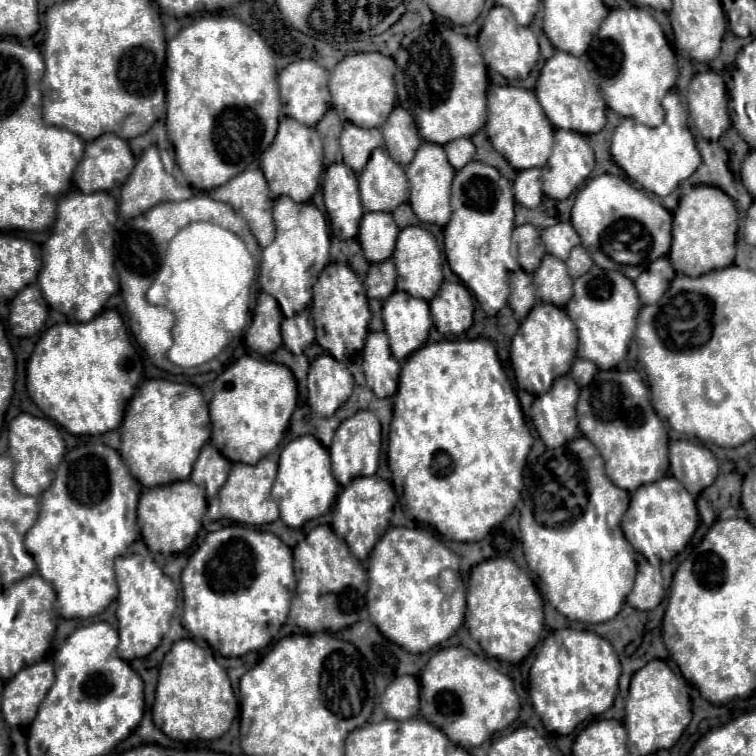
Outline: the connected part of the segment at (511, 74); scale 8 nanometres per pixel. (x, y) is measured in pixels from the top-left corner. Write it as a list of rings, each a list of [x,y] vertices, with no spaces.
[[[494,6],[488,12],[488,18],[486,18],[477,40],[488,68],[502,74],[508,80],[526,80],[538,62],[538,40],[534,36],[534,32],[530,28],[516,24],[516,18],[504,6]]]

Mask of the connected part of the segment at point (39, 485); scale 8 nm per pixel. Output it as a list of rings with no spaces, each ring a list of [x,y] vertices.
[[[18,414],[10,422],[10,458],[14,460],[14,484],[22,494],[40,496],[54,480],[54,466],[64,458],[64,438],[52,420],[36,418],[32,414]]]

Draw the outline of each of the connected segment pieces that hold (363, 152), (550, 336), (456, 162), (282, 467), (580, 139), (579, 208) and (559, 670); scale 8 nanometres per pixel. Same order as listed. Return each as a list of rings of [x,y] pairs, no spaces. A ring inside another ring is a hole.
[[[348,122],[340,134],[340,150],[344,154],[344,164],[348,164],[354,172],[362,172],[372,150],[382,144],[382,132],[378,128],[366,130]]]
[[[536,304],[520,324],[510,346],[510,360],[518,388],[536,396],[548,392],[556,378],[570,372],[572,360],[576,358],[576,346],[576,326],[568,320],[568,314],[552,304]]]
[[[458,138],[458,140],[454,140],[454,142],[448,142],[448,144],[444,146],[444,150],[446,150],[448,162],[450,162],[456,170],[460,170],[464,164],[468,164],[468,162],[474,158],[474,152],[476,152],[476,148],[474,148],[474,144],[472,144],[470,138]]]
[[[298,436],[282,448],[278,462],[278,476],[270,496],[280,506],[280,520],[286,526],[300,528],[304,522],[326,514],[340,490],[342,488],[334,480],[330,470],[328,448],[322,446],[320,440],[316,440],[314,436]]]
[[[556,130],[552,156],[542,168],[544,194],[554,200],[566,200],[590,176],[594,166],[594,152],[586,136]]]
[[[602,174],[602,176],[592,178],[578,192],[576,202],[572,206],[572,226],[580,234],[582,246],[588,250],[588,254],[592,256],[592,260],[600,268],[604,268],[604,270],[620,270],[624,276],[628,276],[628,278],[634,280],[636,276],[640,276],[644,272],[642,266],[622,266],[622,264],[616,264],[598,246],[600,244],[600,234],[604,232],[604,228],[608,228],[614,220],[622,220],[622,218],[636,220],[652,236],[652,244],[650,244],[650,250],[648,250],[648,260],[654,261],[656,258],[668,254],[671,246],[672,214],[660,202],[654,202],[646,192],[638,190],[636,186],[632,186],[624,178],[612,176],[612,174]]]
[[[574,627],[554,630],[540,646],[530,668],[530,700],[548,732],[570,734],[588,716],[606,712],[618,692],[620,662],[602,636]]]

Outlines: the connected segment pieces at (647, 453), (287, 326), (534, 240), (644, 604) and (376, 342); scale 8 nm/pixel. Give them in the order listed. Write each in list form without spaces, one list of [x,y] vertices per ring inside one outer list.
[[[636,370],[598,372],[578,400],[580,432],[592,440],[606,462],[606,476],[628,492],[668,474],[668,432],[650,404],[650,390]]]
[[[302,312],[294,318],[284,318],[282,340],[292,354],[302,354],[304,348],[314,342],[314,326],[310,322],[308,312]]]
[[[524,224],[524,226],[518,226],[512,234],[512,240],[518,244],[518,264],[528,272],[532,274],[540,260],[544,258],[544,244],[540,240],[540,232],[536,226],[532,224]]]
[[[640,560],[636,584],[628,596],[628,604],[638,610],[654,610],[662,598],[664,598],[664,586],[660,570],[648,564],[648,560]]]
[[[384,332],[368,334],[362,368],[366,376],[366,386],[378,398],[390,398],[396,394],[400,364],[394,360],[388,348],[388,336],[384,336]]]

